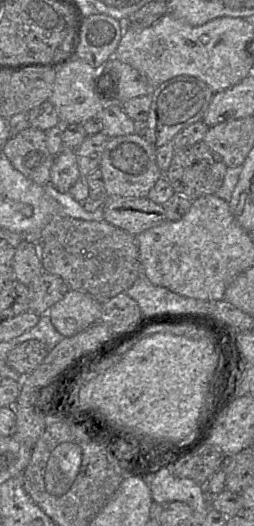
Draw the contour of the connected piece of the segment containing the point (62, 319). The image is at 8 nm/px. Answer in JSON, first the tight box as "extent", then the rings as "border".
{"extent":[47,289,101,337],"border":[[[70,289],[47,314],[55,329],[70,337],[101,320],[101,304],[86,293]]]}

